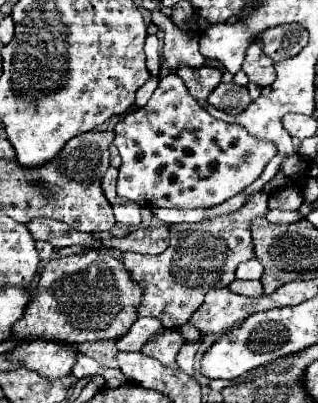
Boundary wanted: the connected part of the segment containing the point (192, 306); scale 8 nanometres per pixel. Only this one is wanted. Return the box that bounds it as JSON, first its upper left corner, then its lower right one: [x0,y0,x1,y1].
[123,189,269,329]

